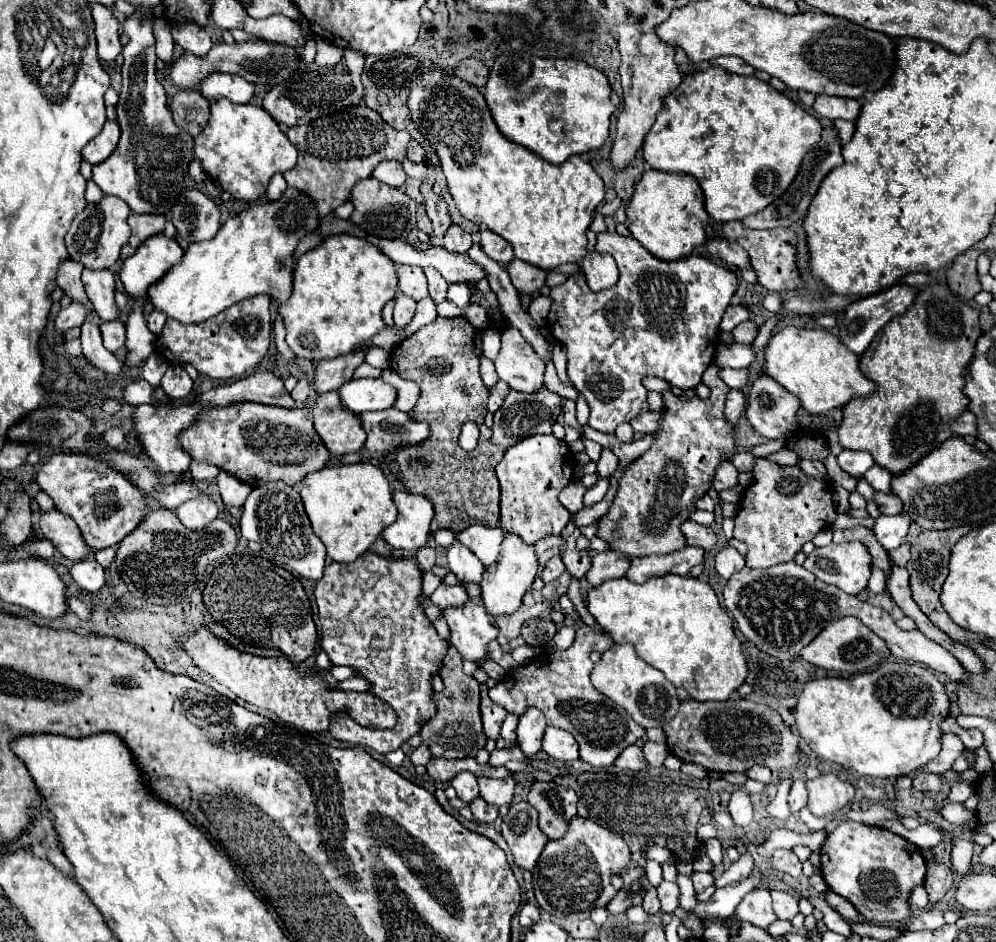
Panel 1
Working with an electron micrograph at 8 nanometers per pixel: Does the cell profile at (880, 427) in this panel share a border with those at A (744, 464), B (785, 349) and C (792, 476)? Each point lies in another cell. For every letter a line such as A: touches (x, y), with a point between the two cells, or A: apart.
A: apart
B: touches (869, 379)
C: apart

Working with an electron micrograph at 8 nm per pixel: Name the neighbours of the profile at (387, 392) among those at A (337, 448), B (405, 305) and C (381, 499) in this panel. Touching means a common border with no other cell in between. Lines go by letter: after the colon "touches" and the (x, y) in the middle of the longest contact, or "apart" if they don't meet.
A: touches (343, 404)
B: apart
C: apart

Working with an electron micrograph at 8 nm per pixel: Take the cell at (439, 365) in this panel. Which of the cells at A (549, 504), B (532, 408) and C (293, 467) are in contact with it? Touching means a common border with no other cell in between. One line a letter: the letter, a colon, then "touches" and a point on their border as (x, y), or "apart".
A: touches (499, 487)
B: touches (493, 442)
C: apart

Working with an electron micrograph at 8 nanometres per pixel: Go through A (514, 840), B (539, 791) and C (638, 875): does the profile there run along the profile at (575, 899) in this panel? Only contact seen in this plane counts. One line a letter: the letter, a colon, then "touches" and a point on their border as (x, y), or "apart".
A: touches (539, 855)
B: touches (565, 830)
C: touches (611, 898)

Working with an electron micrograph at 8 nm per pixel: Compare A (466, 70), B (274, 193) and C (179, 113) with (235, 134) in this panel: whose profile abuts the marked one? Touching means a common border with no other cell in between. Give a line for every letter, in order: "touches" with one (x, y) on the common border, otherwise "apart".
A: apart
B: touches (269, 183)
C: touches (208, 121)

